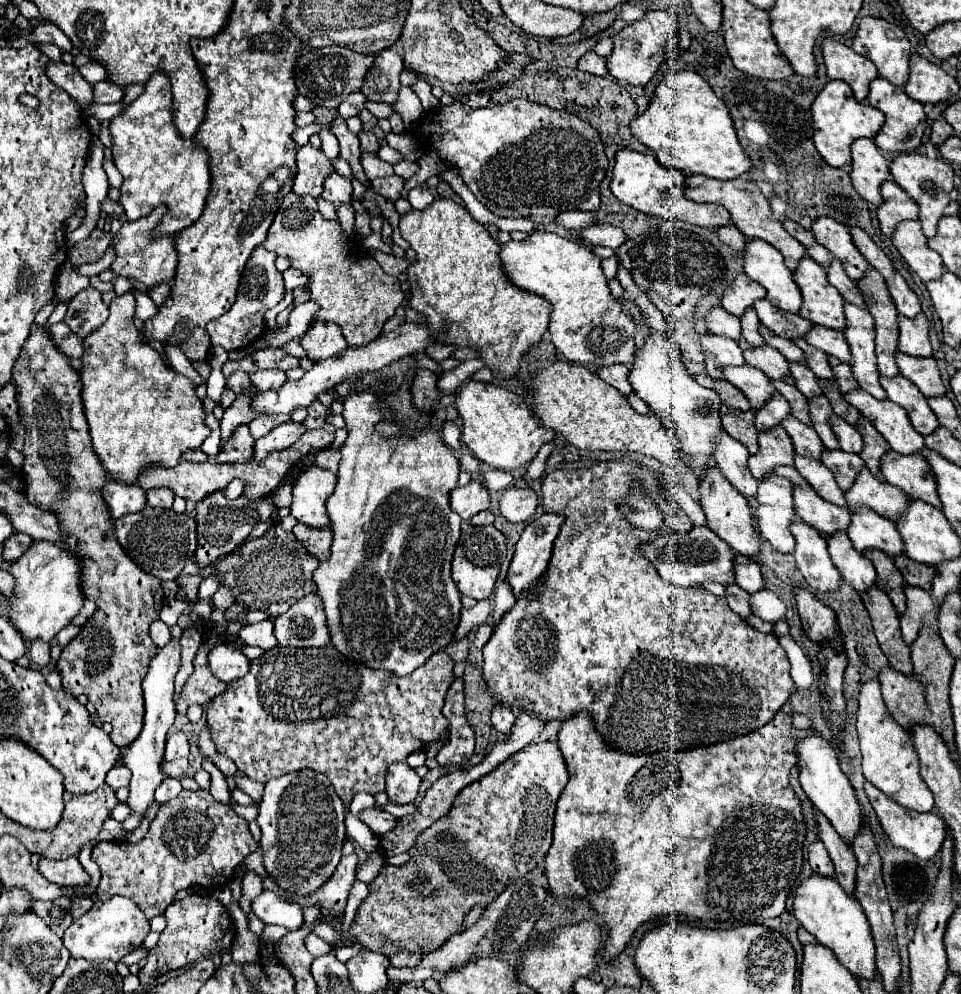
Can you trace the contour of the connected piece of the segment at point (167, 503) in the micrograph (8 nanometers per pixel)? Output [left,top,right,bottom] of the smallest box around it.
[147,487,175,509]

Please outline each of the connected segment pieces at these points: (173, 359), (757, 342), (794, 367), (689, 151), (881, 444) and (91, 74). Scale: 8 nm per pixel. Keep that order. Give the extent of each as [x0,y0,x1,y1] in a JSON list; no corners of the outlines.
[[165,345,201,383],[739,309,765,349],[789,363,823,397],[631,71,753,179],[857,419,891,481],[79,63,109,83]]

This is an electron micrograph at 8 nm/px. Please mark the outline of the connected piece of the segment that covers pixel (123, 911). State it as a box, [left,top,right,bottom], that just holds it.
[63,897,149,963]

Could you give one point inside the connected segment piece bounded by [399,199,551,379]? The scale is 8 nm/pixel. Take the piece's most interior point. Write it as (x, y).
(457, 280)

